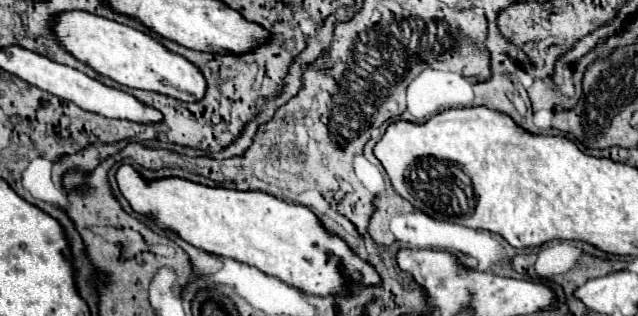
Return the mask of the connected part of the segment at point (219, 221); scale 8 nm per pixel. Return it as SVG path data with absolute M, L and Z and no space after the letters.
M128 163L118 167L116 183L130 207L138 215L148 217L160 229L182 237L186 243L202 251L252 265L266 275L302 289L304 293L320 297L340 293L340 263L356 279L364 283L378 283L376 271L356 257L340 237L326 233L316 215L304 205L276 199L264 191L208 187L180 177L144 179Z

